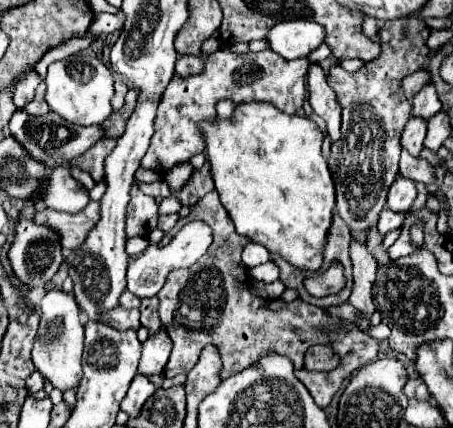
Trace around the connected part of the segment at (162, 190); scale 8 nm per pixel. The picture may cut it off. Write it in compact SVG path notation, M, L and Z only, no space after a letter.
M158 180L158 182L152 182L152 184L142 184L142 192L146 196L152 196L152 198L166 198L166 196L172 196L172 192L168 190L168 184L164 180Z

